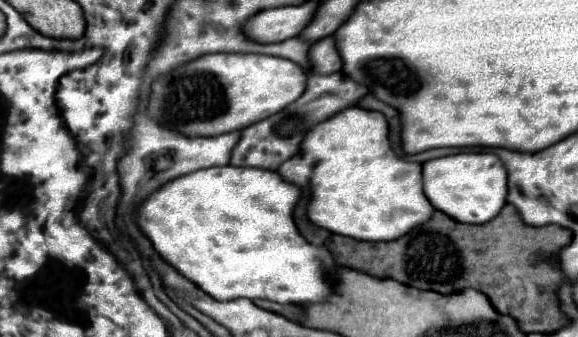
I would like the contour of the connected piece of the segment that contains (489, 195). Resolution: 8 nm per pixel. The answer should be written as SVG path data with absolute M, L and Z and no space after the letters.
M466 152L434 158L422 164L422 178L424 194L430 200L430 204L436 210L446 212L450 218L464 224L484 224L492 220L506 204L508 174L502 160L496 154Z

